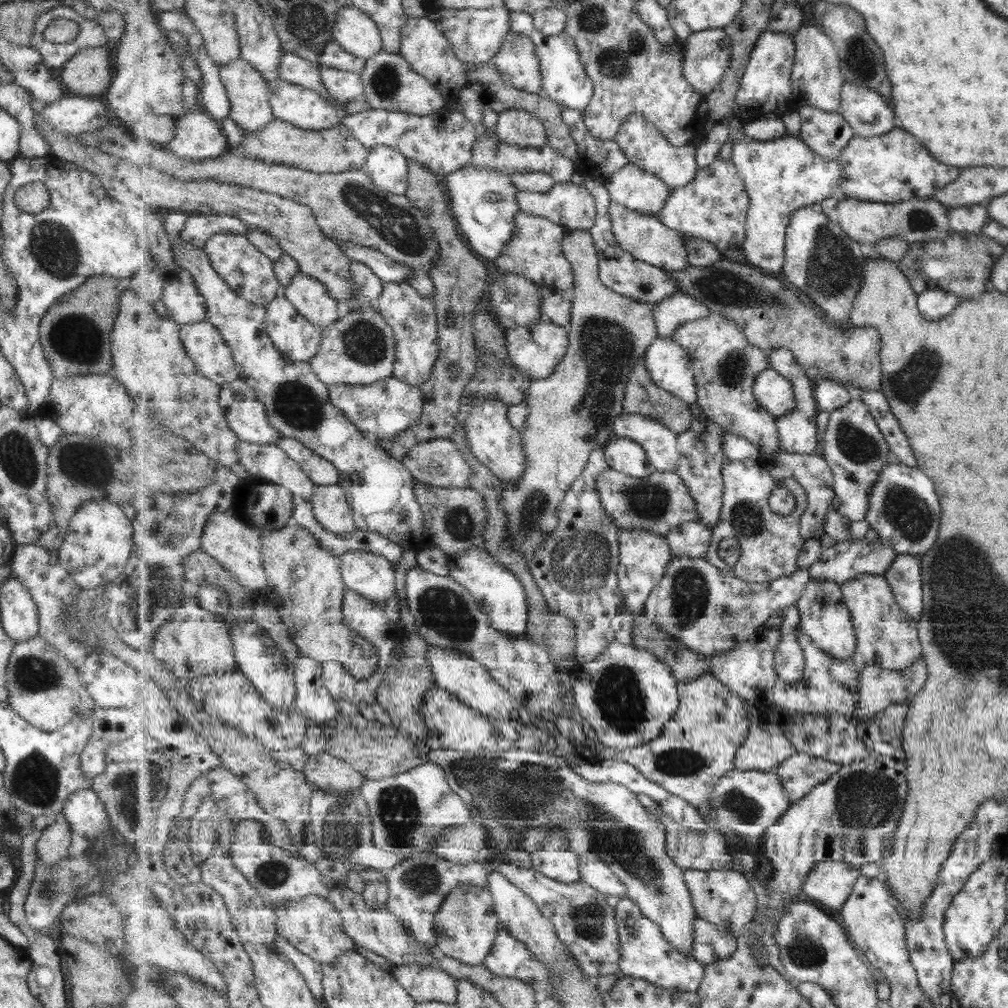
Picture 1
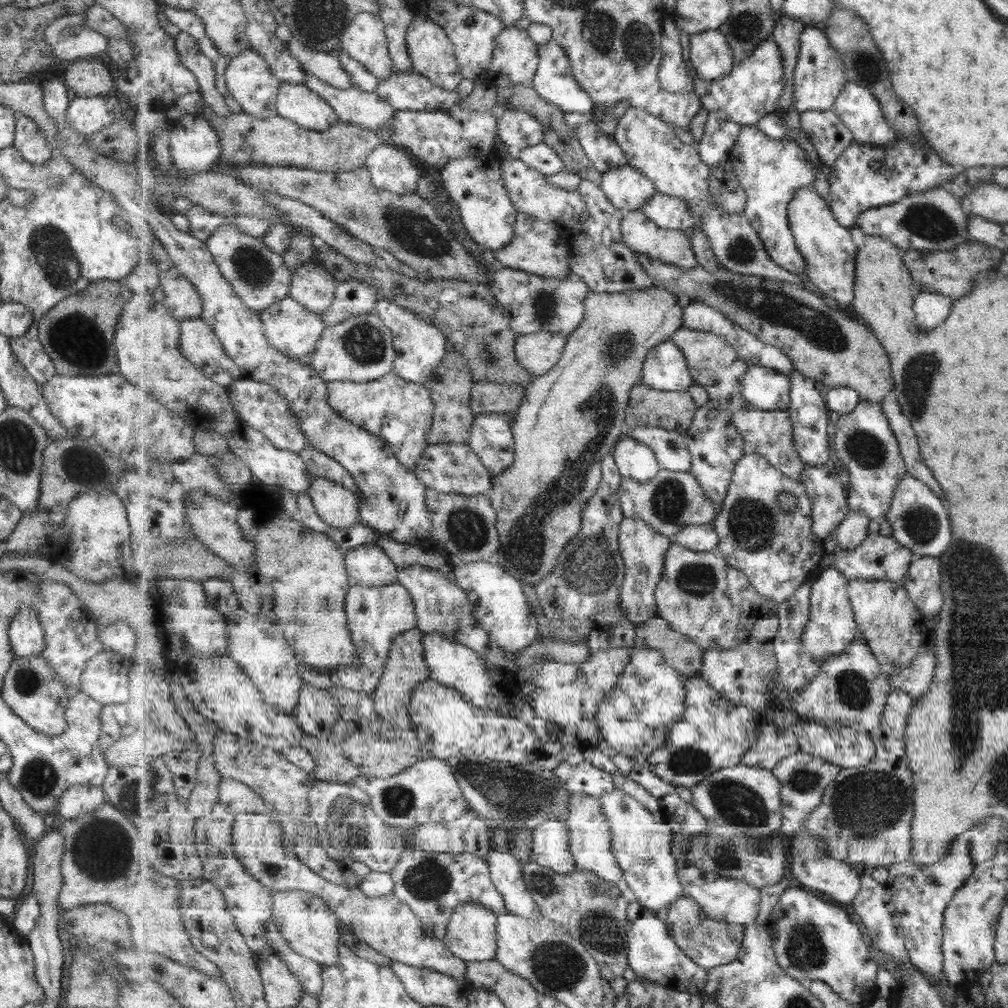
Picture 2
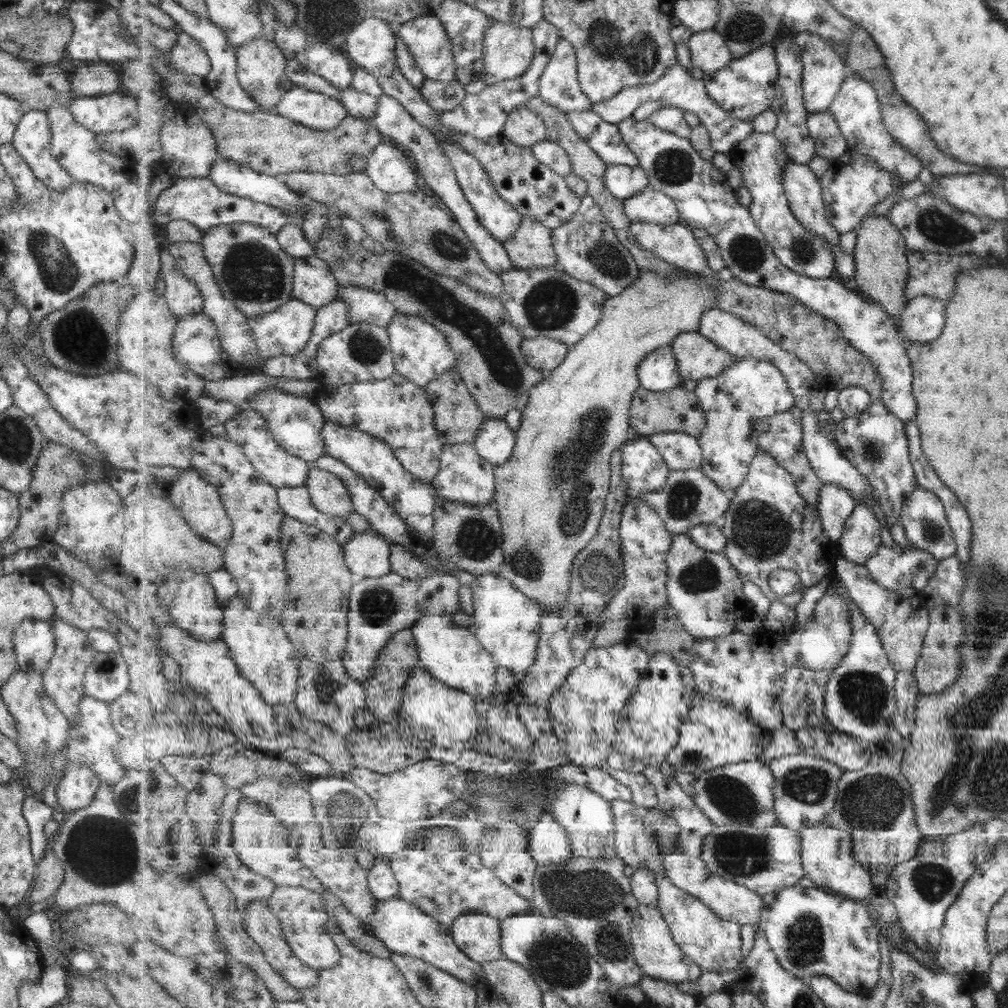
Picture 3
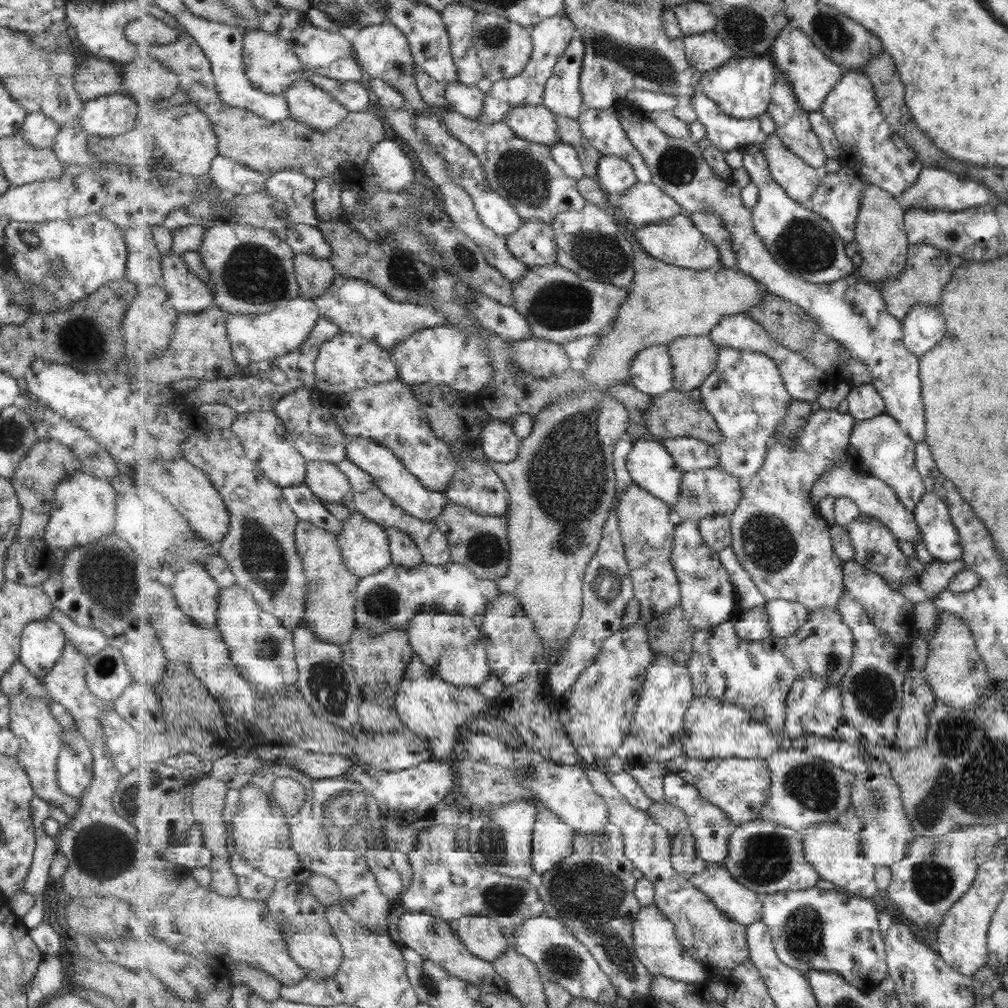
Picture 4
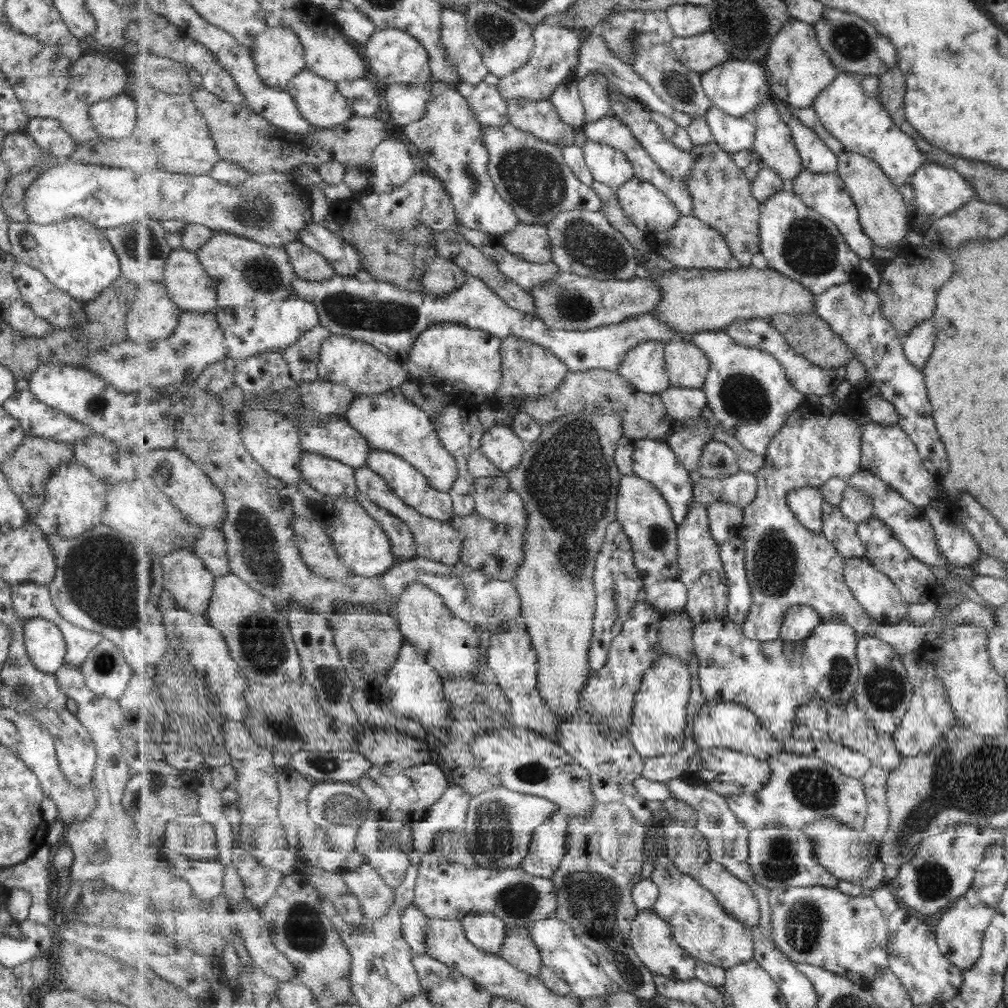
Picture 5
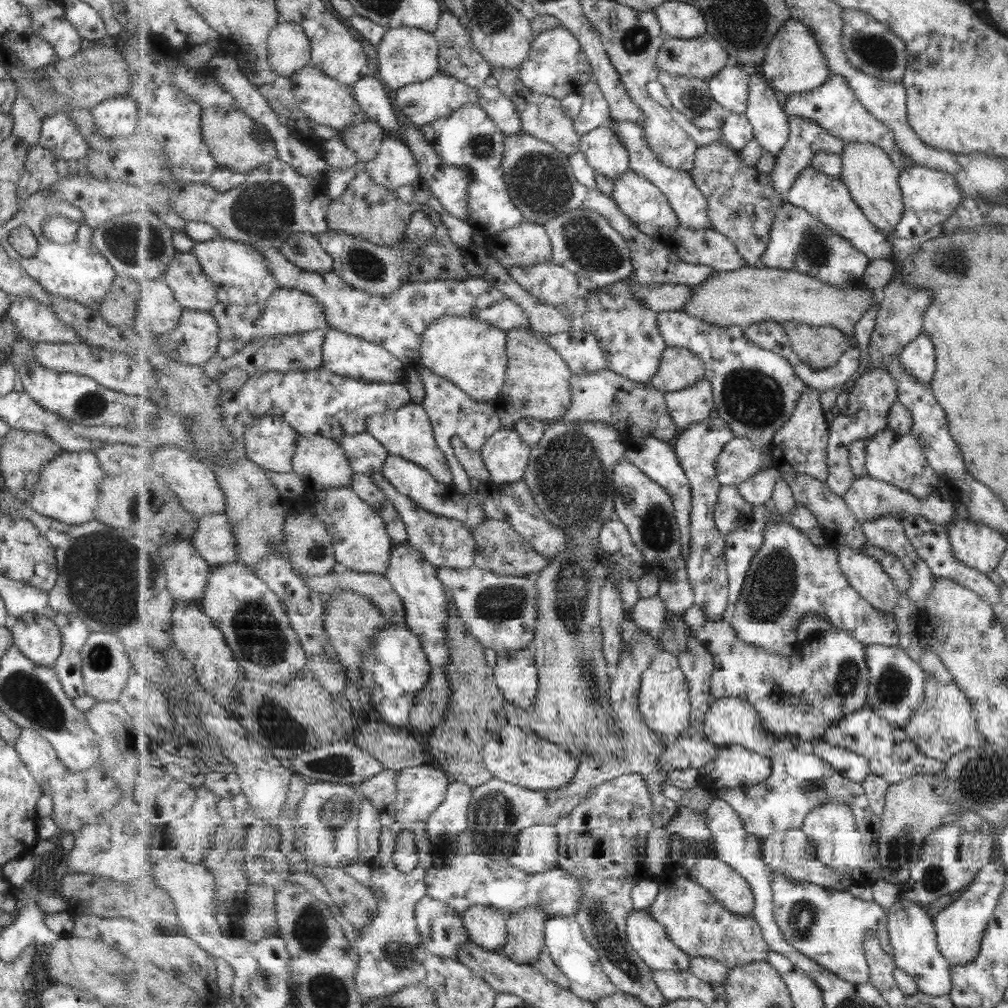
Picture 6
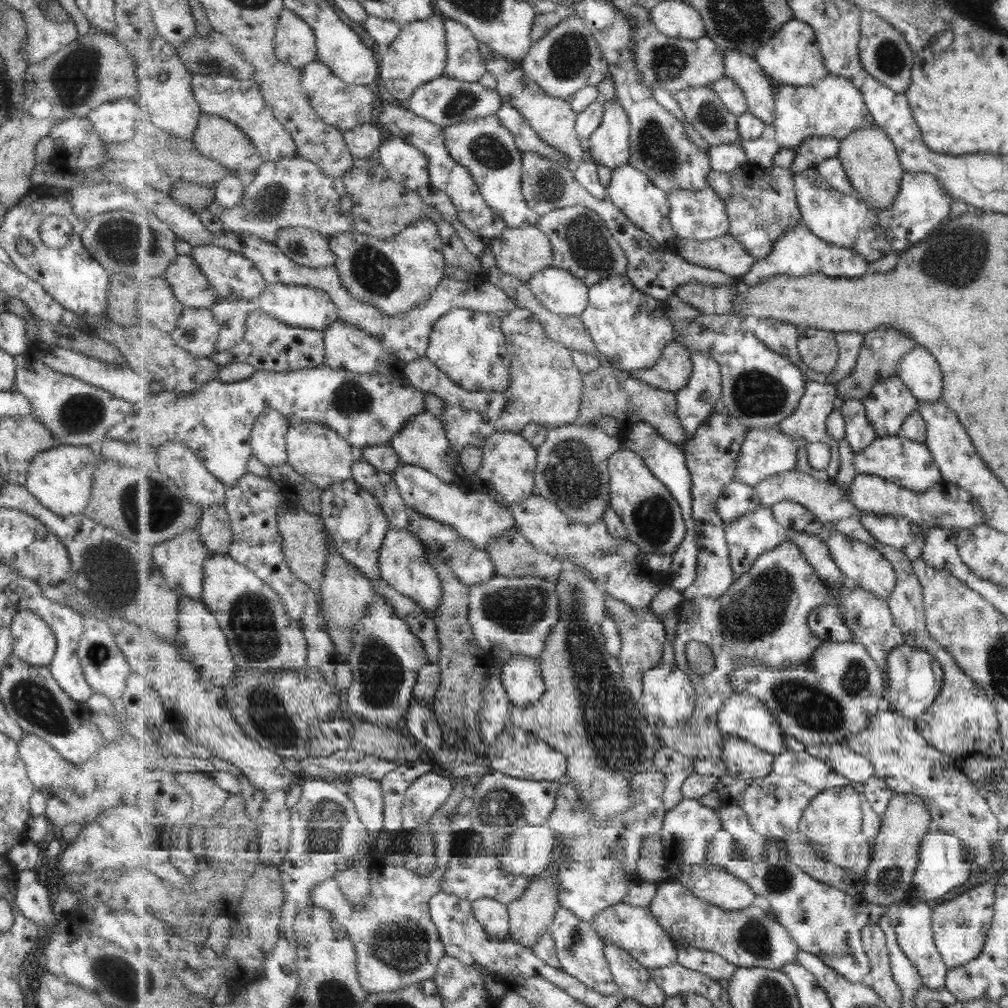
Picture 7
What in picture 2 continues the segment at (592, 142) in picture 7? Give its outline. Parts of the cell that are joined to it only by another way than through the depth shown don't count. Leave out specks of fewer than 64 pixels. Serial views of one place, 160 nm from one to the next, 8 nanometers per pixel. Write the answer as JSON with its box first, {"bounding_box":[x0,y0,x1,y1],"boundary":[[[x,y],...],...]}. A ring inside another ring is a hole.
{"bounding_box":[601,164,658,213],"boundary":[[[630,164],[604,172],[601,187],[608,199],[624,213],[639,211],[658,193],[654,182]]]}

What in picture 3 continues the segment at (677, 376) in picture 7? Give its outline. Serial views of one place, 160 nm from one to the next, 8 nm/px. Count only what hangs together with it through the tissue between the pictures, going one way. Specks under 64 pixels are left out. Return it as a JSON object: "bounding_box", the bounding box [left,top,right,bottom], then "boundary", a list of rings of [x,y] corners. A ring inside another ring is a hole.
{"bounding_box":[671,332,735,385],"boundary":[[[685,332],[672,343],[671,348],[680,365],[683,385],[686,382],[694,384],[700,380],[715,378],[723,374],[735,361],[735,356],[727,350],[714,344],[708,337],[698,332]]]}

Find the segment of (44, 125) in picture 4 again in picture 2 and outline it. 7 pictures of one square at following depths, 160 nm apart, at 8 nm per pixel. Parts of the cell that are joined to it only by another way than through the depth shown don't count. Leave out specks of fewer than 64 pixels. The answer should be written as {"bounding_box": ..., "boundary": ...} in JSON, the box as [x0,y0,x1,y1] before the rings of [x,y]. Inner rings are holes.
{"bounding_box":[12,113,52,165],"boundary":[[[14,113],[12,147],[27,161],[36,165],[47,162],[52,152],[45,142],[41,129],[27,115]]]}

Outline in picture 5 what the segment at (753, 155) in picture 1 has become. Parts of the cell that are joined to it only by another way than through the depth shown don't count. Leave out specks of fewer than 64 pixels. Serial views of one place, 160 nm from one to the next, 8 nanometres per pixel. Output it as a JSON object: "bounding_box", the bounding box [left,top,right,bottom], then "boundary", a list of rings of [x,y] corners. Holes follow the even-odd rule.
{"bounding_box":[760,187,861,295],"boundary":[[[790,187],[778,190],[772,197],[769,197],[760,206],[760,247],[761,253],[767,260],[768,267],[778,270],[785,276],[799,281],[803,287],[809,288],[809,291],[815,295],[823,294],[831,287],[837,287],[841,284],[847,284],[855,281],[861,272],[860,256],[853,252],[853,249],[847,244],[844,233],[838,226],[825,218],[814,208],[809,208],[804,200],[801,200],[797,193]]]}

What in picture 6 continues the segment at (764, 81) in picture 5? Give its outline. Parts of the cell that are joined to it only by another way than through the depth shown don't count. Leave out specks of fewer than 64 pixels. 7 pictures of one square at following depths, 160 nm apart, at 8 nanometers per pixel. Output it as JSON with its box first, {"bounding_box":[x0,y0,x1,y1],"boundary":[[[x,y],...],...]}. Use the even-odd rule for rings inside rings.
{"bounding_box":[708,65,750,115],"boundary":[[[741,65],[726,66],[713,80],[708,81],[712,95],[726,109],[745,115],[750,93],[749,76]]]}

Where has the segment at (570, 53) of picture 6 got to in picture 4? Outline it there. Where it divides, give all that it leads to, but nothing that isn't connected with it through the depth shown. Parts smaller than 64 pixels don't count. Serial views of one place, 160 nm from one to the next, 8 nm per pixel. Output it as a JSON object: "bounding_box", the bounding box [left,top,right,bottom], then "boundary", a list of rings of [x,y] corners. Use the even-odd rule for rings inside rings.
{"bounding_box":[480,14,578,124],"boundary":[[[562,14],[545,19],[541,24],[535,25],[531,29],[534,44],[532,58],[520,75],[492,83],[484,102],[484,115],[480,116],[480,120],[485,124],[505,121],[512,108],[527,104],[544,104],[544,94],[548,82],[552,79],[552,74],[555,72],[560,58],[564,56],[572,40],[578,35],[576,24],[573,24],[569,17],[562,16]]]}

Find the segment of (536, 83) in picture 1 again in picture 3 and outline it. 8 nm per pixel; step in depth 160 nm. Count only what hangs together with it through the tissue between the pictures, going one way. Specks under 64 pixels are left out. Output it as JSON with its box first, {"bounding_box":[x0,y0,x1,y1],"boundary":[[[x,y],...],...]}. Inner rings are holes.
{"bounding_box":[483,19,536,85],"boundary":[[[492,19],[484,38],[485,72],[483,80],[486,85],[493,85],[523,76],[536,57],[536,43],[533,42],[532,28],[517,24],[507,24]]]}

